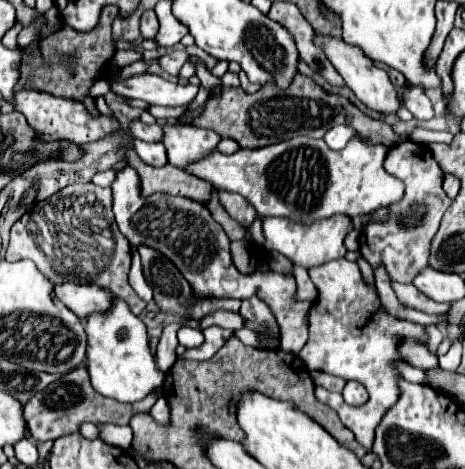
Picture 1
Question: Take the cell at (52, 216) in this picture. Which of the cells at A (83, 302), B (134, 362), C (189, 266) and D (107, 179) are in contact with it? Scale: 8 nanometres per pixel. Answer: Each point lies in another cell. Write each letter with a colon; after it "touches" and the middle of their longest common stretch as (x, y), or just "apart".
A: touches (87, 283)
B: touches (126, 305)
C: touches (115, 221)
D: touches (99, 185)

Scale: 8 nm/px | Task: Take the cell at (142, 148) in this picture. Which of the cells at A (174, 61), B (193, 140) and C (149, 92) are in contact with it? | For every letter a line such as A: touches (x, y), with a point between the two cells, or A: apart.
A: apart
B: touches (166, 152)
C: apart

